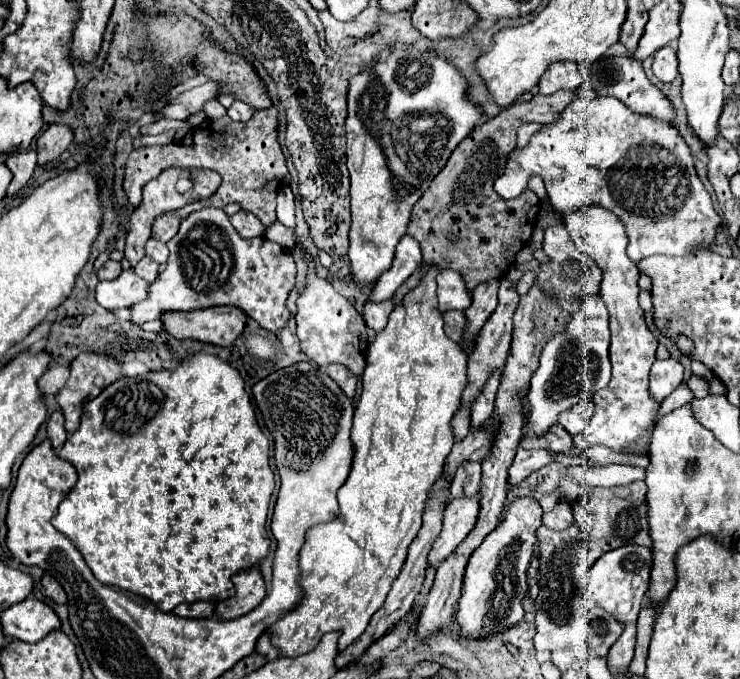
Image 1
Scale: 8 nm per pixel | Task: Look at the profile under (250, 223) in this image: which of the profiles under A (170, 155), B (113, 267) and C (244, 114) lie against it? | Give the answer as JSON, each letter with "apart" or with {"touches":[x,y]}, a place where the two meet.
{"A":{"touches":[256,216]},"B":"apart","C":"apart"}

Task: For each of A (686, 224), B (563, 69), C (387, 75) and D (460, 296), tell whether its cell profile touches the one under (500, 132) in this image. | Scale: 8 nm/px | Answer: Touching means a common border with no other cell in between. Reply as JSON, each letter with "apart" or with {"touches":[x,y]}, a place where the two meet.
{"A":{"touches":[500,175]},"B":{"touches":[557,91]},"C":{"touches":[436,175]},"D":{"touches":[460,275]}}

